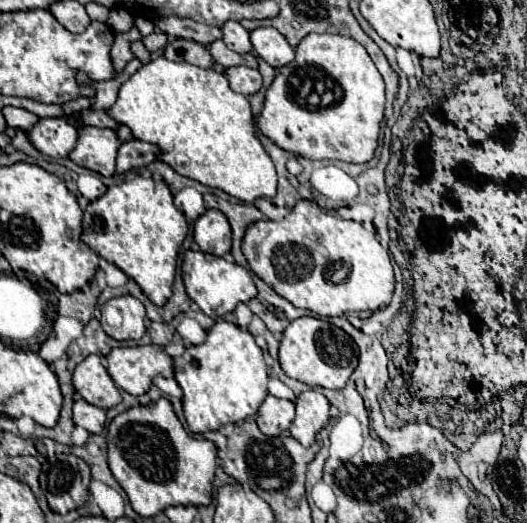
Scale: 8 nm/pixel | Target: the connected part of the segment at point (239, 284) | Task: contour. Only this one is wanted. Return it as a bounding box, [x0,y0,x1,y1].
[183,251,257,317]

